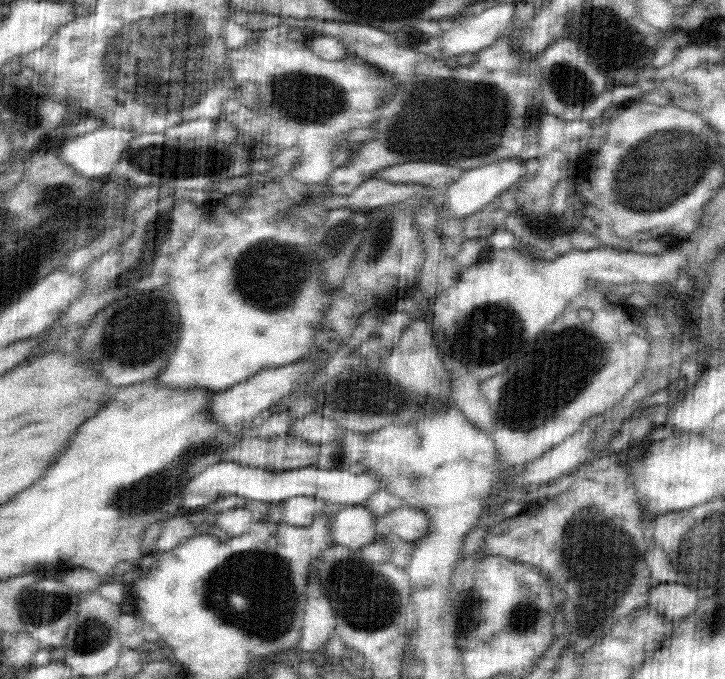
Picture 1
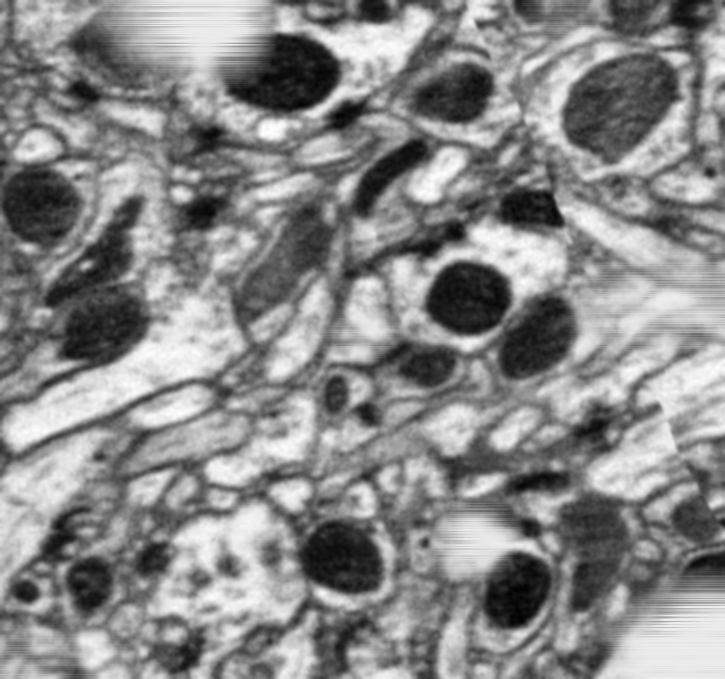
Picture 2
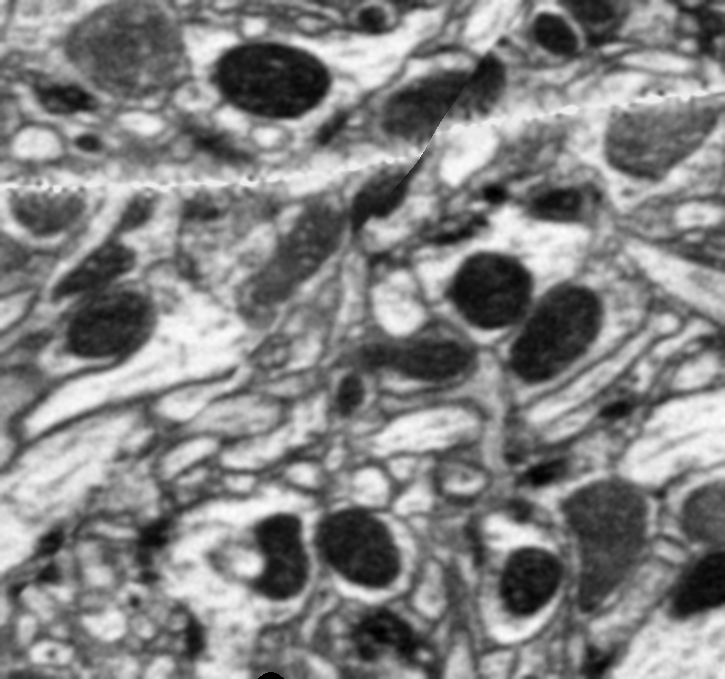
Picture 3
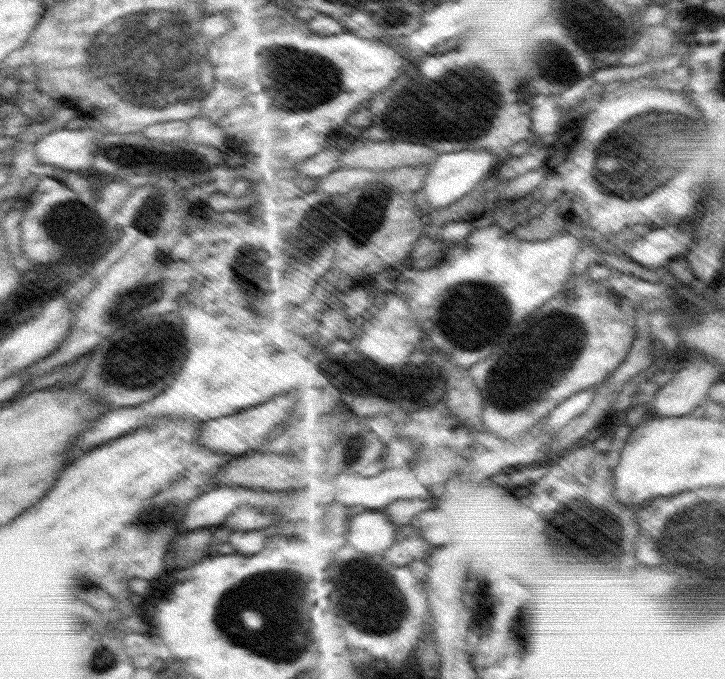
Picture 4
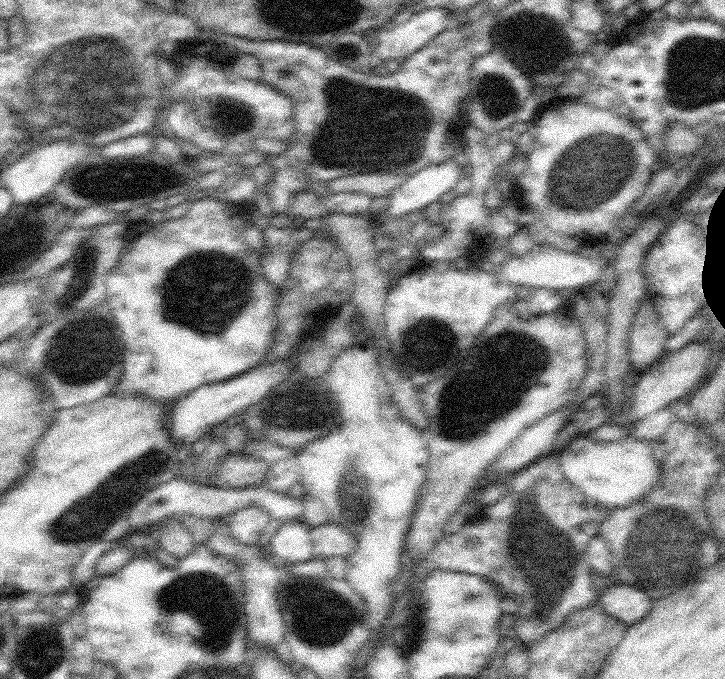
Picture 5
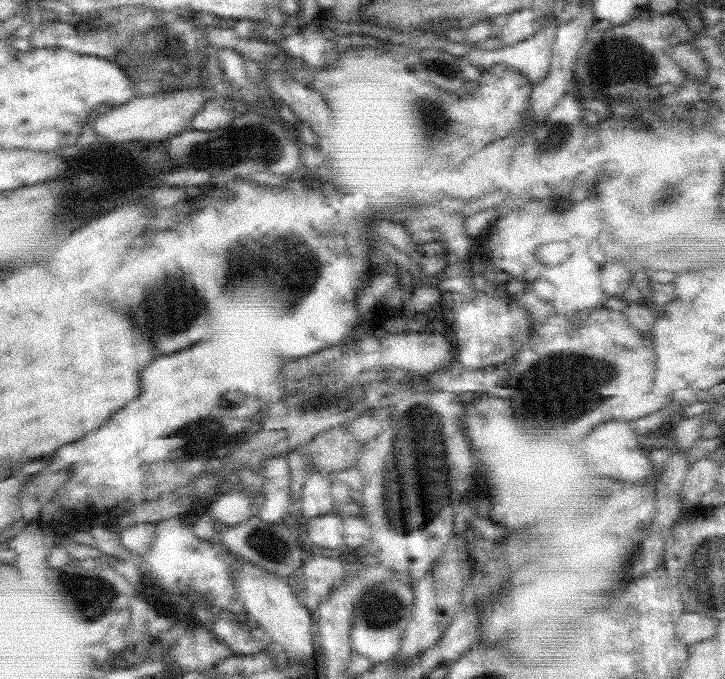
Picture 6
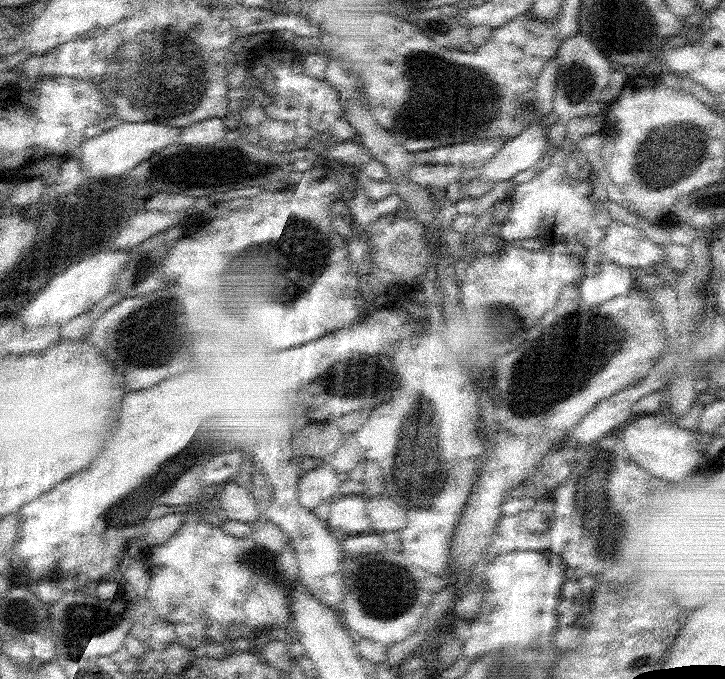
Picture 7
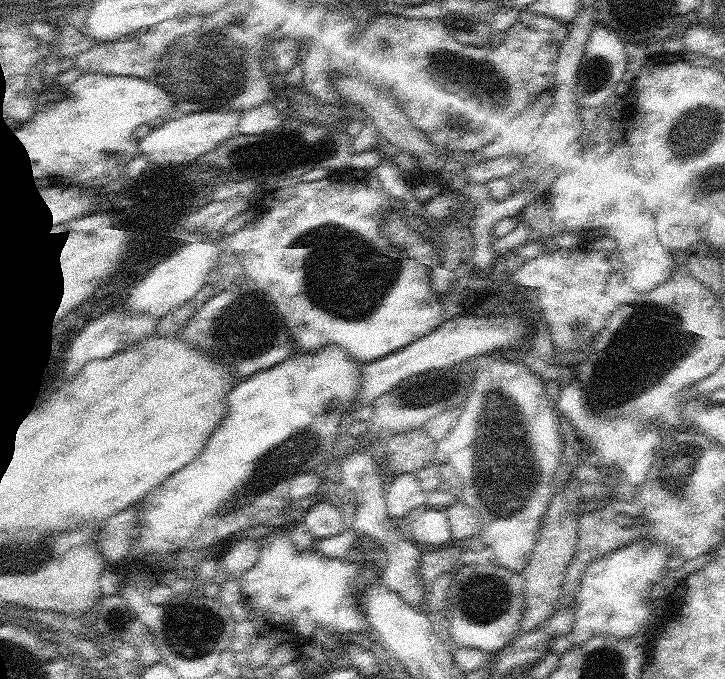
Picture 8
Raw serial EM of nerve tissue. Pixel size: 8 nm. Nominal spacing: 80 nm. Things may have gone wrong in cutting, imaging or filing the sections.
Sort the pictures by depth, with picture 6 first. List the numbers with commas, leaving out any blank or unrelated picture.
6, 8, 7, 5, 1, 4, 3, 2

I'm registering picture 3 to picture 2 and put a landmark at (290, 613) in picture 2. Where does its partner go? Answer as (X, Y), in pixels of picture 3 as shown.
(300, 599)

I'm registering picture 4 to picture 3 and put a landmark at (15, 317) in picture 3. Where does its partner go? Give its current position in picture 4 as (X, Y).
(42, 351)

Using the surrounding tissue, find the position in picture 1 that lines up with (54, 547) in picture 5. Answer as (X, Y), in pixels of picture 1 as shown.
(110, 521)

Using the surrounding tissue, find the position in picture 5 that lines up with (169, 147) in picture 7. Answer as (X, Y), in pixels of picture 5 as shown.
(103, 157)

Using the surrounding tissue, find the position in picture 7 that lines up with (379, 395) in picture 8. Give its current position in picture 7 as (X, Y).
(302, 381)

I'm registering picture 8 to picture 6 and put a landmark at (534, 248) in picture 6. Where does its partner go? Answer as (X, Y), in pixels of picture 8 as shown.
(587, 208)

